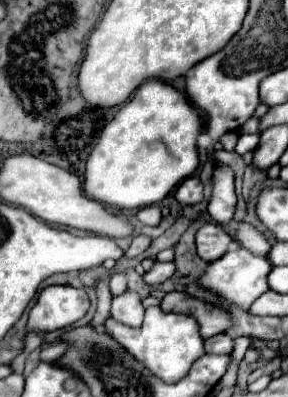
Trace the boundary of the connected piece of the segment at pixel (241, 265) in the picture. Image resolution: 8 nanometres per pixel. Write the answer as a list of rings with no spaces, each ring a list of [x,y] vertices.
[[[241,247],[241,249],[231,249],[221,259],[209,263],[209,267],[199,283],[203,287],[211,289],[213,293],[217,293],[221,299],[227,299],[227,301],[239,305],[241,309],[249,309],[257,297],[261,297],[265,291],[269,291],[269,283],[267,283],[269,271],[271,271],[271,263],[265,257],[245,251]]]

